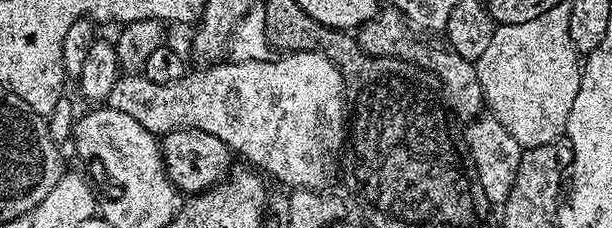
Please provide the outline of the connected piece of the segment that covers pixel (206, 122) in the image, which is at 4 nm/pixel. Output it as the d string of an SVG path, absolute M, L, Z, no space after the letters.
M288 51L280 58L266 61L249 61L247 59L239 59L240 61L221 60L219 63L209 64L207 67L200 67L197 73L192 71L185 72L182 79L178 79L174 83L154 83L150 79L146 79L143 75L121 75L117 77L114 87L110 91L107 104L111 108L122 111L122 115L130 115L130 119L138 119L138 123L142 123L142 127L146 127L146 131L163 135L174 131L175 129L197 129L198 131L206 131L206 135L218 135L218 139L222 139L222 143L226 143L229 150L233 154L241 153L252 164L257 165L257 170L269 173L272 177L277 177L280 181L293 181L296 187L320 187L324 181L324 153L332 153L341 148L345 144L346 129L346 90L344 88L344 75L336 68L331 58L324 57L321 53L309 53L307 51Z

